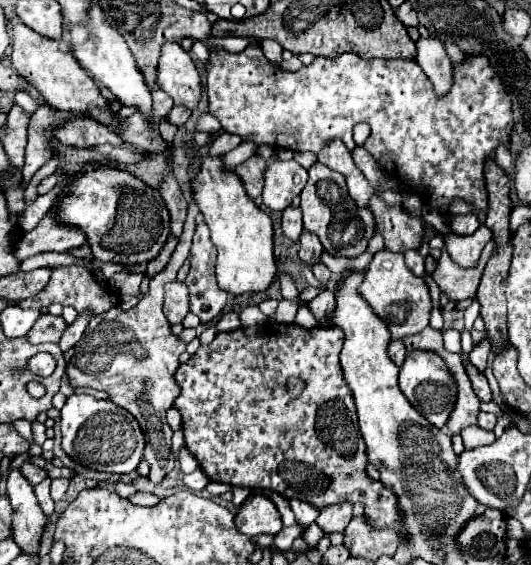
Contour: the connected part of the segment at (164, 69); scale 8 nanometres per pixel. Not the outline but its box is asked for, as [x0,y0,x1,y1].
[155,42,201,108]

